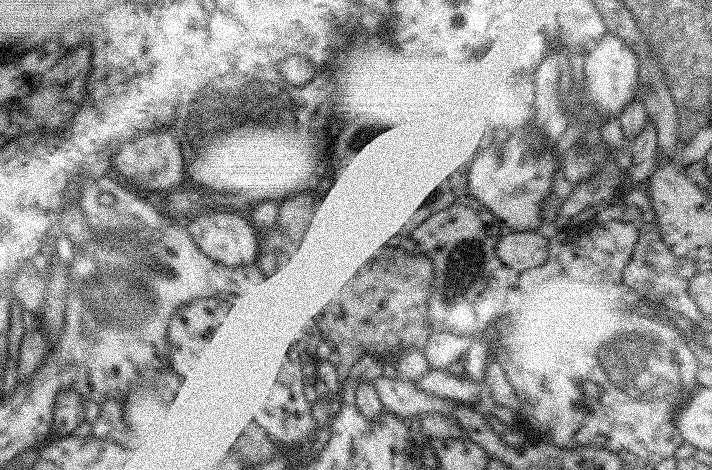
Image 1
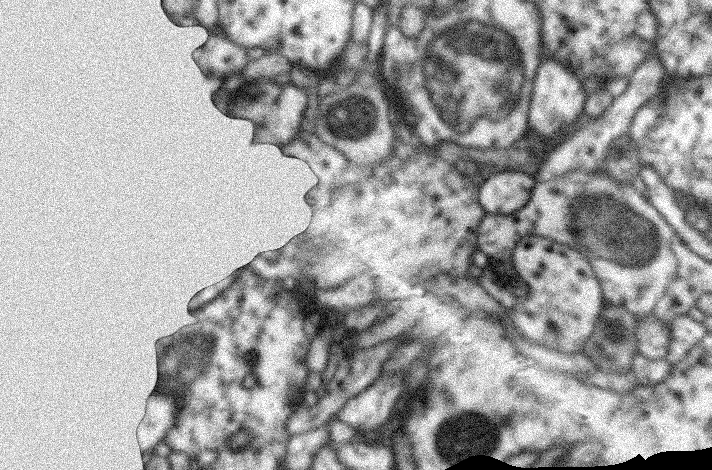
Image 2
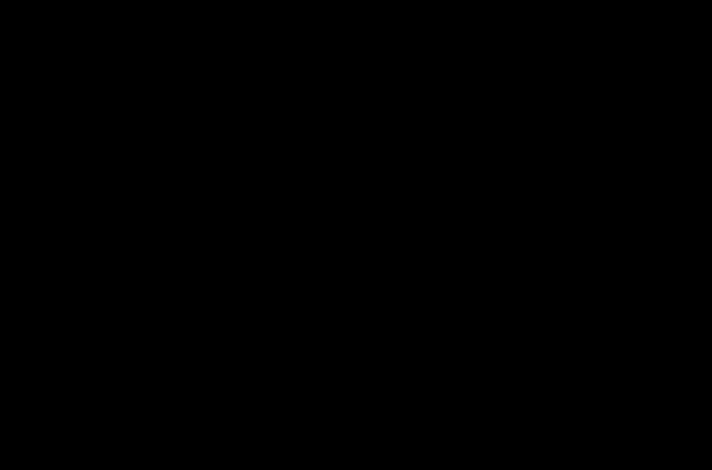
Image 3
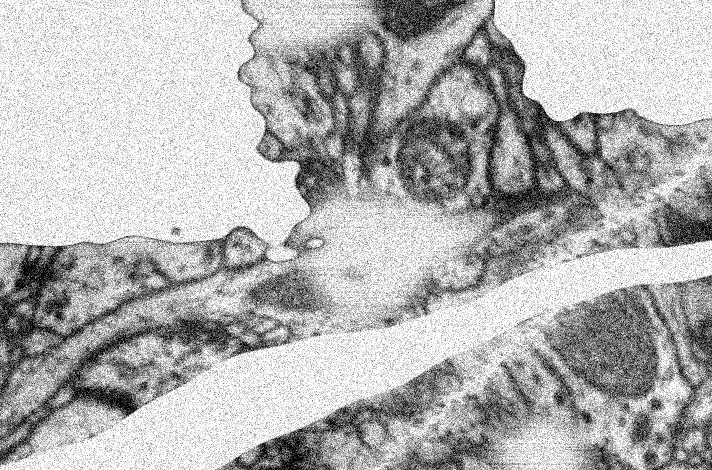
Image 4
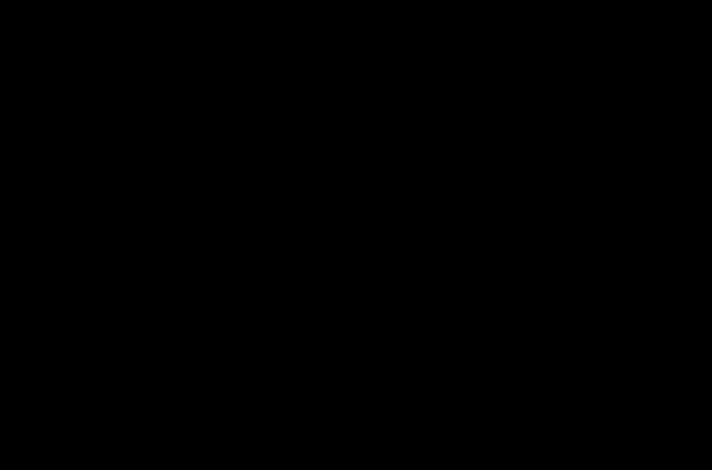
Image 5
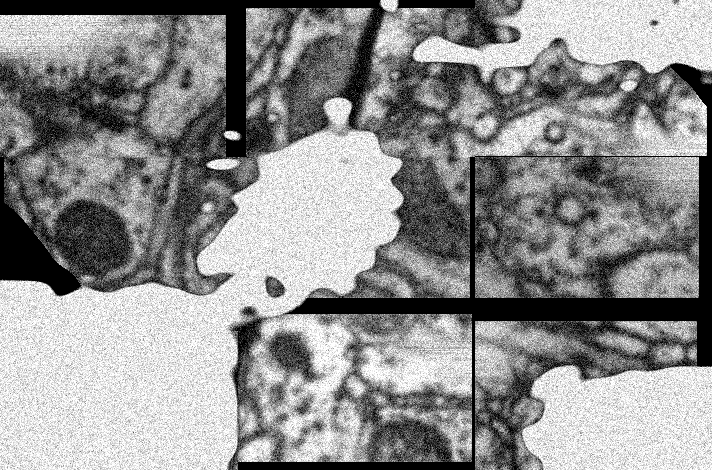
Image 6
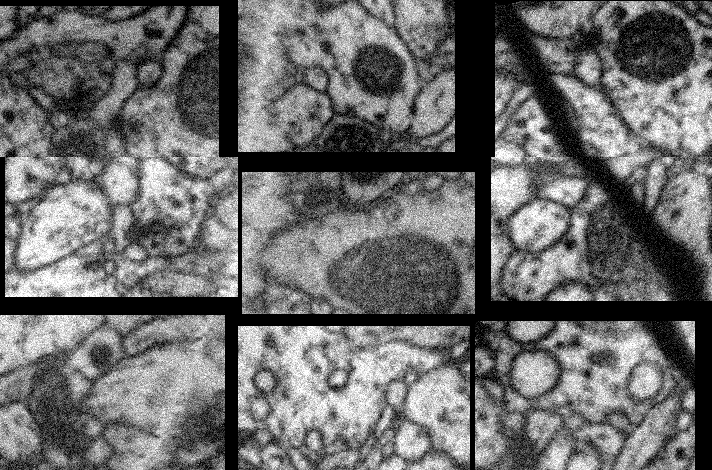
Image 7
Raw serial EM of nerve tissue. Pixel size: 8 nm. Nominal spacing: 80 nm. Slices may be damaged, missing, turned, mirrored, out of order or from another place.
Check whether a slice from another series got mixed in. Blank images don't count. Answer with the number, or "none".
none

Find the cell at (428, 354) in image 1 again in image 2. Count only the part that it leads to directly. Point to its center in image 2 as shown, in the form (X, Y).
(359, 291)

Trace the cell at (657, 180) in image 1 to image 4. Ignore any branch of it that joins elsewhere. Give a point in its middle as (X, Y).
(2, 259)

